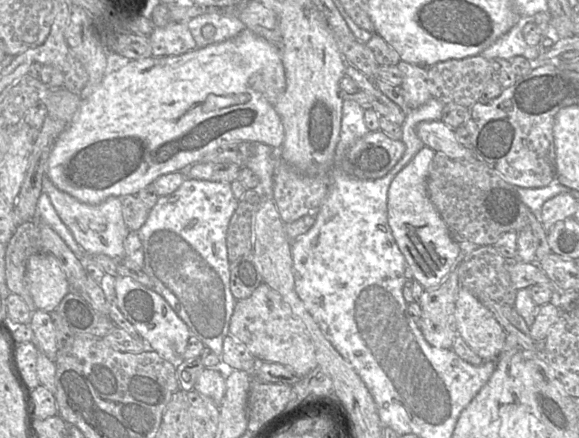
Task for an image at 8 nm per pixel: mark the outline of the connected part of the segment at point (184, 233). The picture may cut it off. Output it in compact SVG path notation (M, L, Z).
M185 177L183 183L175 192L158 198L156 205L148 211L148 217L145 224L137 231L144 253L143 271L152 280L154 285L153 290L164 297L176 314L188 326L191 336L196 337L206 348L209 348L214 354L220 357L222 354L223 340L229 335L230 319L237 302L230 289L230 263L228 260L226 237L231 217L238 207L238 202L239 201L234 197L229 183L197 180Z

